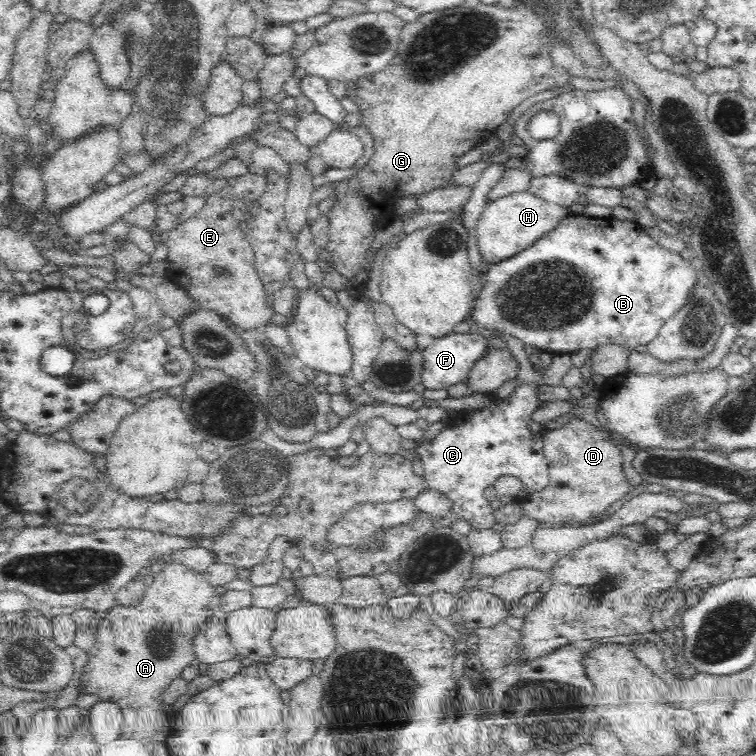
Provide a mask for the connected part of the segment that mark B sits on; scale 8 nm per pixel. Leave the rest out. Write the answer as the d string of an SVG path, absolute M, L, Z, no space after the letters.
M568 214L560 219L556 228L541 236L532 246L525 248L508 260L491 264L483 278L482 288L471 302L467 314L469 321L467 322L472 331L476 331L476 328L482 328L482 330L490 332L494 330L503 332L506 336L513 336L516 340L524 342L525 345L536 347L539 351L547 351L548 353L572 353L582 349L593 352L597 347L610 344L617 344L633 350L654 340L662 325L690 302L700 273L696 262L685 260L681 254L672 253L658 245L656 240L650 237L648 230L636 223L636 220L618 220L612 216L606 219L594 219L585 215Z

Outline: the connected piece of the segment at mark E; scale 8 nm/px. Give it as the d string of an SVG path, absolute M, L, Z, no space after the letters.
M248 178L246 180L230 180L228 188L199 202L202 205L202 210L199 210L195 216L180 226L162 233L160 237L161 242L168 247L165 259L167 266L165 277L186 291L186 294L193 298L196 305L221 314L243 332L265 327L270 323L275 312L273 305L268 305L266 301L265 284L257 274L252 245L246 240L243 228L232 213L234 209L232 202L236 202L236 200L232 200L230 196L235 197L240 194L240 196L244 196L244 200L252 200L254 196L262 196L264 188L266 188L266 178L262 178L262 180L248 180Z

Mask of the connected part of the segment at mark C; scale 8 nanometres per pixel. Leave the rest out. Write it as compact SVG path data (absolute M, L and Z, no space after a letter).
M519 386L505 402L496 404L492 409L468 414L456 426L446 427L430 441L418 444L409 452L410 460L415 457L422 464L424 474L421 477L427 488L446 494L454 503L446 518L432 520L433 530L452 528L456 520L467 522L474 530L491 529L495 523L493 509L482 499L482 494L499 476L512 475L520 480L523 491L517 498L519 502L548 486L548 463L543 455L542 432L530 433L526 428L532 414L542 406L536 400L538 387Z

